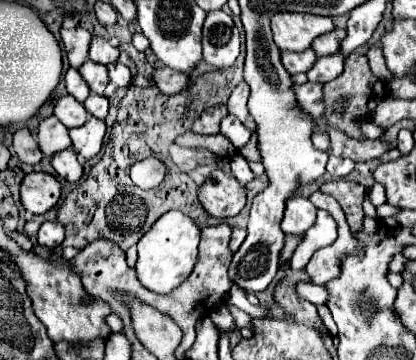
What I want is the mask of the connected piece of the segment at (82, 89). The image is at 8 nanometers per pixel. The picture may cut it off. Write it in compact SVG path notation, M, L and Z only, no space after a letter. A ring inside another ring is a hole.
M69 68L65 72L65 86L67 86L67 92L75 96L79 102L83 102L89 96L89 86L75 68Z

